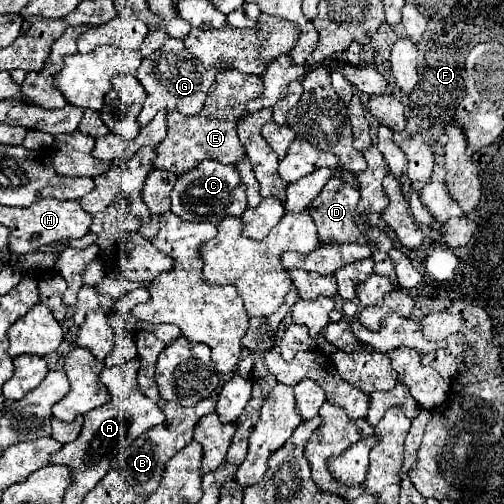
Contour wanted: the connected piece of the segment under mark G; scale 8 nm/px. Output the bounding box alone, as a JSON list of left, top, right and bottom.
[136,38,224,126]

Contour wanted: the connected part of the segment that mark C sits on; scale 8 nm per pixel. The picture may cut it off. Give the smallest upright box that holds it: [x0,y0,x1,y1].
[172,160,246,224]

